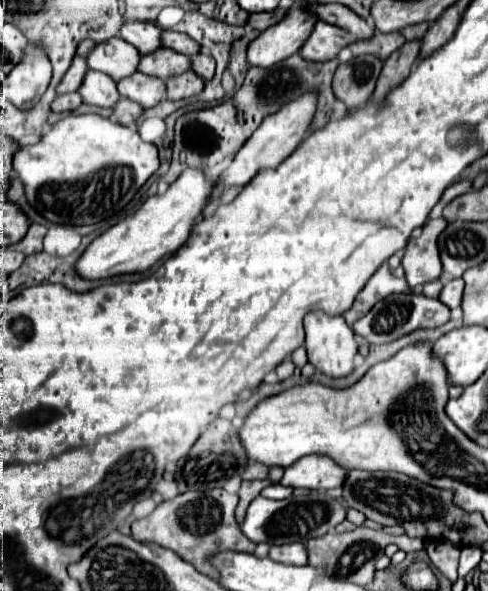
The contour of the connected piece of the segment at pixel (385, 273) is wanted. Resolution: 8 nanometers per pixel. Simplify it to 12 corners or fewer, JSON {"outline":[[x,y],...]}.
{"outline":[[384,264],[346,312],[348,324],[366,316],[390,294],[410,294],[406,280]]}

